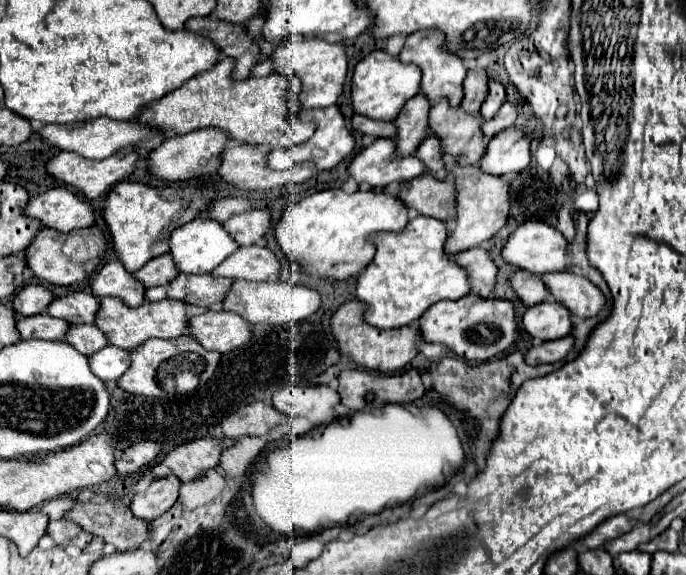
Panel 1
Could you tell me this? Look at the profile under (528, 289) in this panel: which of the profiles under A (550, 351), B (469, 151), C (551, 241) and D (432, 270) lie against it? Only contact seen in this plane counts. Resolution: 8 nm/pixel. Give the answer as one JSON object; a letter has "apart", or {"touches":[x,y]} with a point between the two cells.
{"A":"apart","B":"apart","C":{"touches":[530,271]},"D":"apart"}

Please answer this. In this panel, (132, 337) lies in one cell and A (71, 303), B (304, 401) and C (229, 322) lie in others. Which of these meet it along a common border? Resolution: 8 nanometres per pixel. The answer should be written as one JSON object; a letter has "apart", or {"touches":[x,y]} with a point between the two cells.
{"A":{"touches":[97,310]},"B":"apart","C":{"touches":[187,326]}}

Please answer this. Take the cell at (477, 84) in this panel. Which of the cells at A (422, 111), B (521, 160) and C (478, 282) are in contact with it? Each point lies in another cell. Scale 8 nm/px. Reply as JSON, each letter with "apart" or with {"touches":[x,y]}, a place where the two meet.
{"A":"apart","B":"apart","C":"apart"}

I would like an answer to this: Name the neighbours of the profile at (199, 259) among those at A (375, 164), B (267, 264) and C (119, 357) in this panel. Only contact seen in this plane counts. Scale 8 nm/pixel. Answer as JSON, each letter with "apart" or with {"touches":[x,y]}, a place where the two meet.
{"A":"apart","B":{"touches":[225,259]},"C":"apart"}

